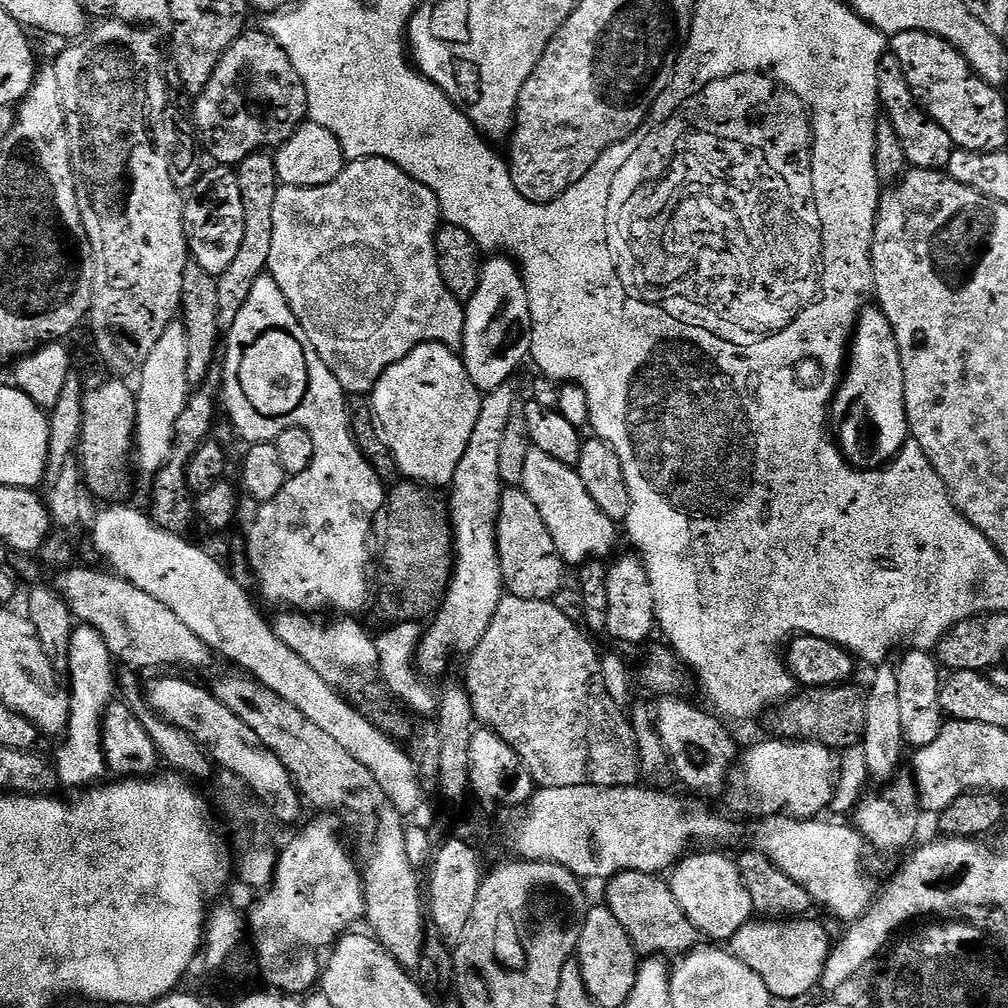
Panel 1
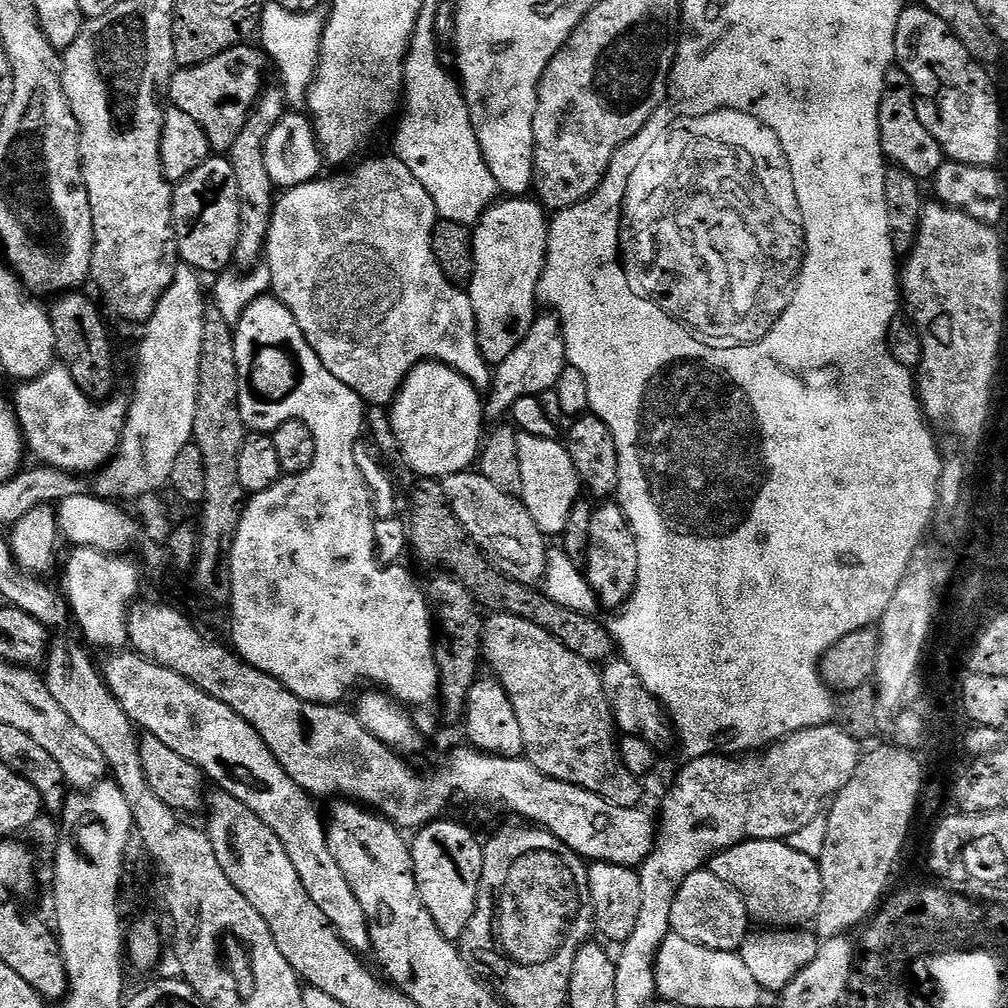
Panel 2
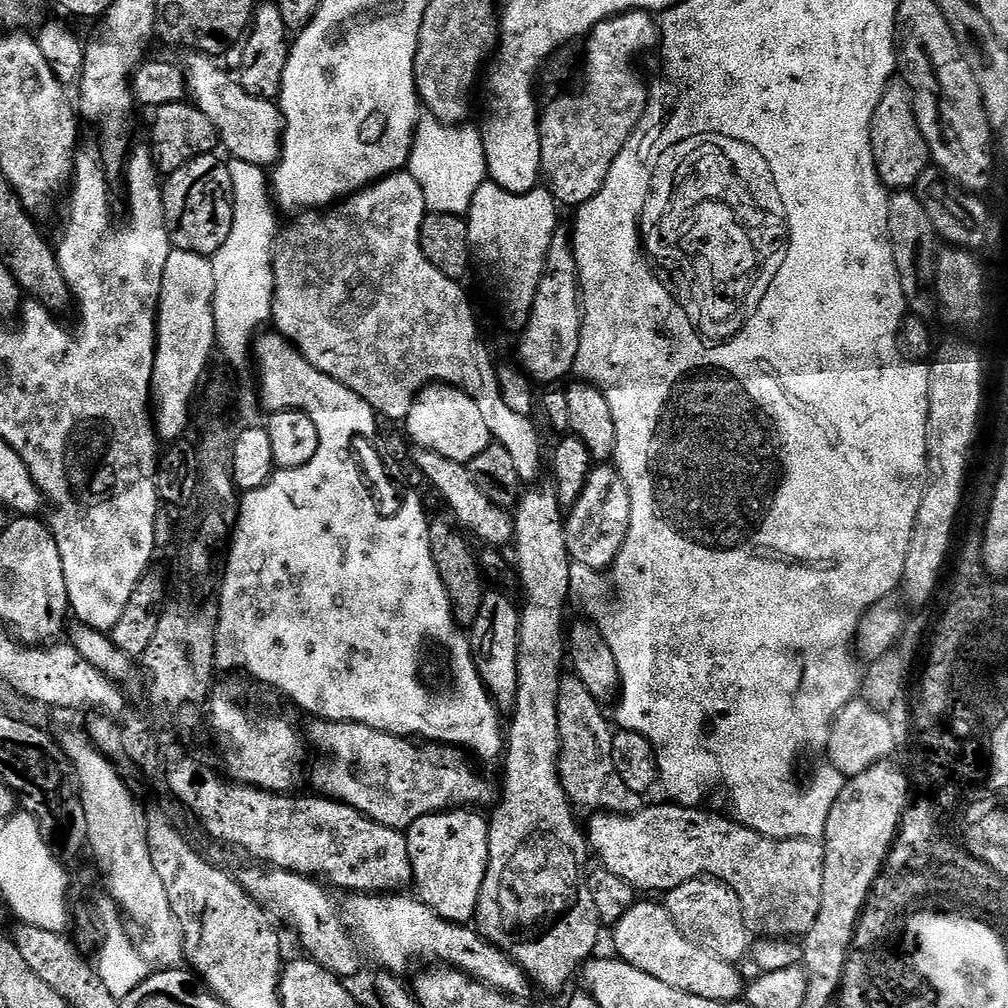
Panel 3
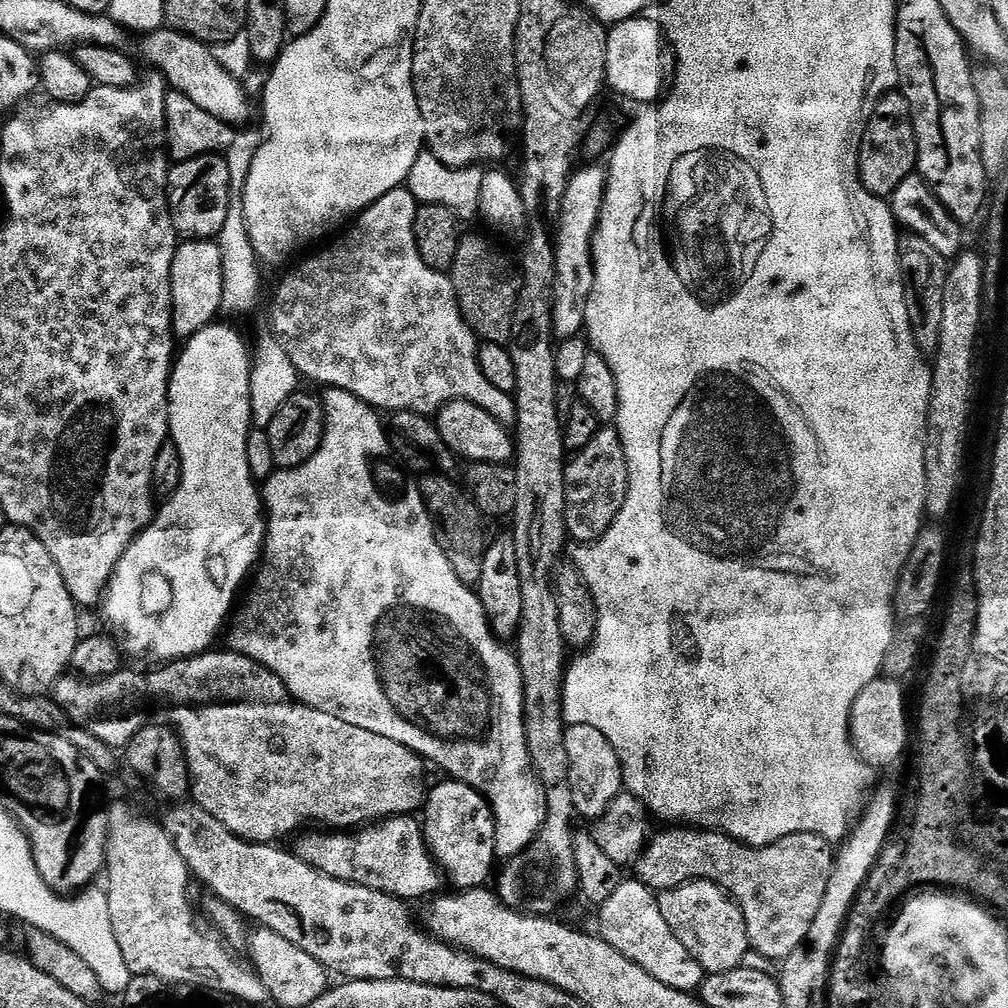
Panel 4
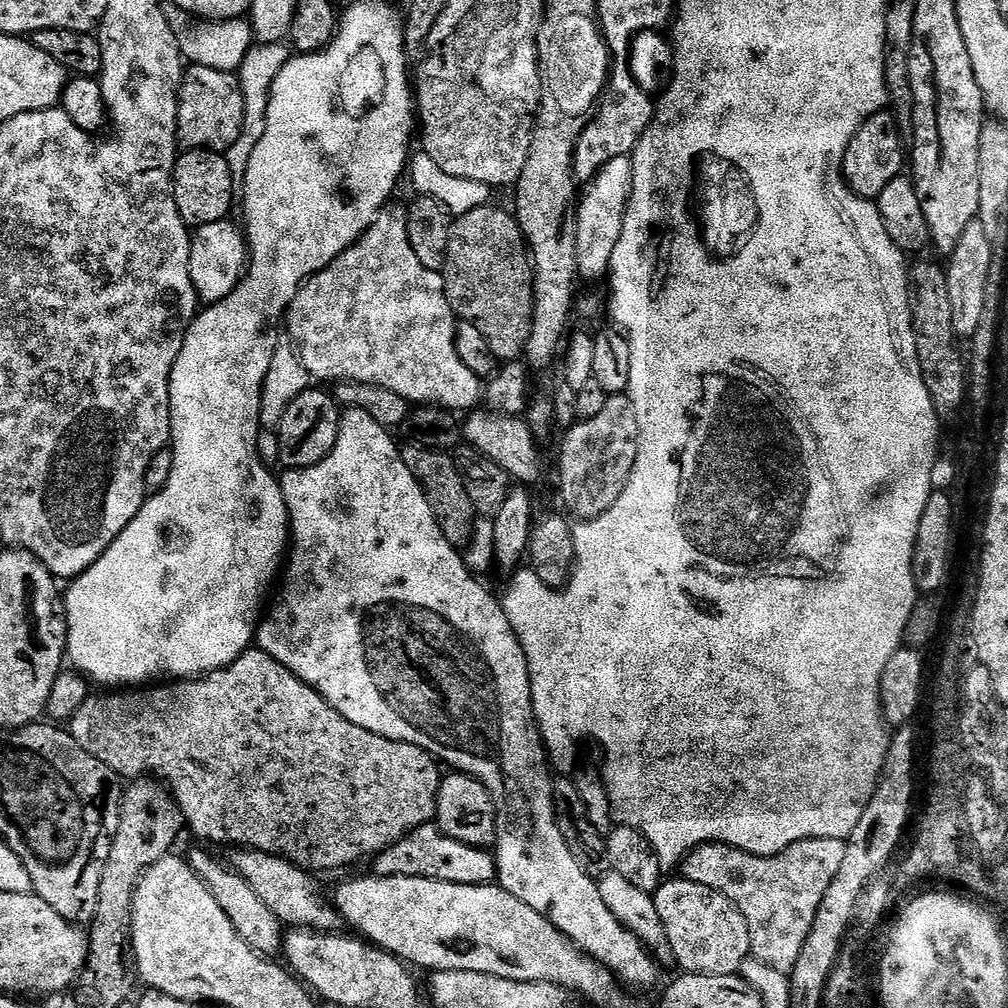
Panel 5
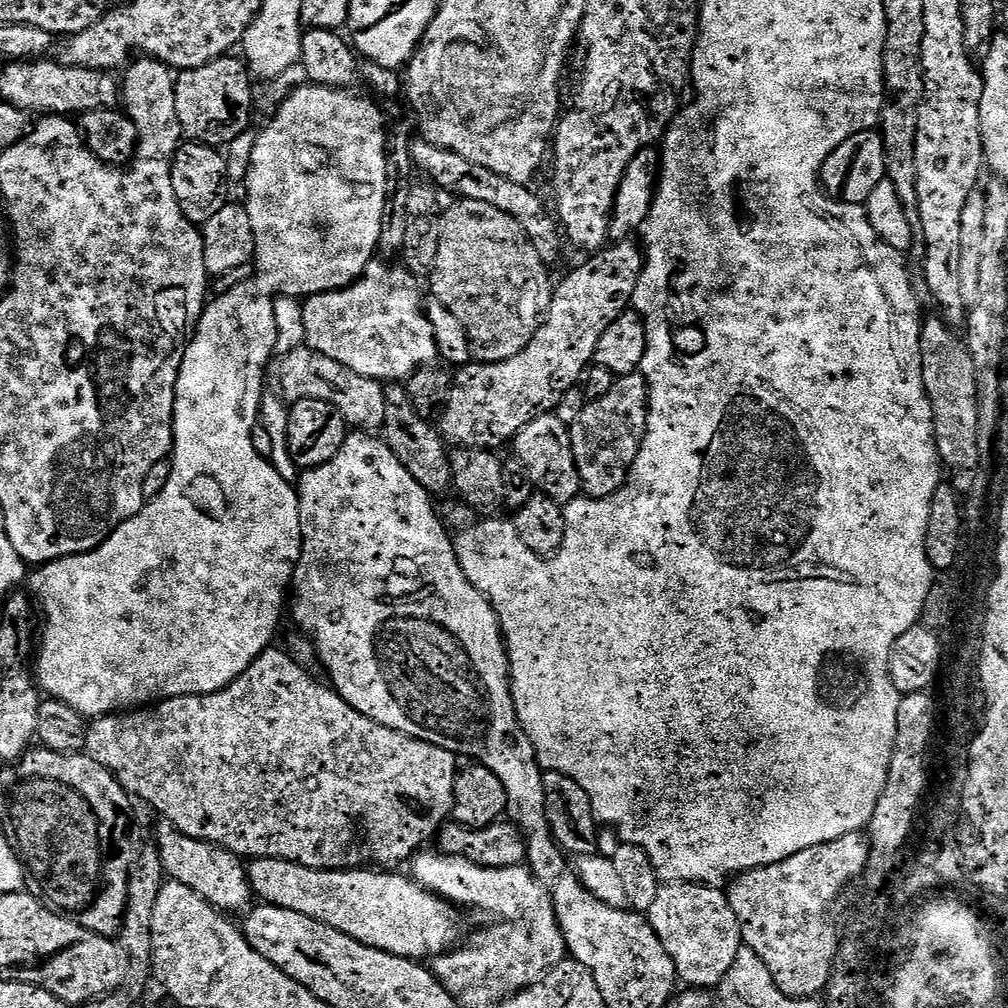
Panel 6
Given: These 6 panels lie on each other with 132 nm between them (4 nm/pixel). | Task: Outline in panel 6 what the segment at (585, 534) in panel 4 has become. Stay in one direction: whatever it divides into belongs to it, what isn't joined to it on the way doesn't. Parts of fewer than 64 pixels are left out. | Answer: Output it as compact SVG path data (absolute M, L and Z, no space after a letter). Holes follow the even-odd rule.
M639 374L622 376L602 398L588 400L570 427L574 466L578 466L580 491L589 500L612 496L628 481L646 434L648 421L648 384Z

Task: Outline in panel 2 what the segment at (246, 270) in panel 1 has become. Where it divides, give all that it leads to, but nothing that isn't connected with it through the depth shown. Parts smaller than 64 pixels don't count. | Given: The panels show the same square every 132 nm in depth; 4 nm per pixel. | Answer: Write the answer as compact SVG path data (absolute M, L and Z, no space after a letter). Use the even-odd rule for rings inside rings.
M265 87L252 113L246 118L246 126L242 126L242 134L234 142L230 159L234 166L234 178L238 182L238 202L240 203L240 233L238 246L234 250L234 264L237 269L255 269L261 263L268 243L268 231L272 221L272 209L275 207L274 185L270 174L266 171L264 147L266 138L270 138L270 130L278 126L278 122L286 115L286 97L283 87Z

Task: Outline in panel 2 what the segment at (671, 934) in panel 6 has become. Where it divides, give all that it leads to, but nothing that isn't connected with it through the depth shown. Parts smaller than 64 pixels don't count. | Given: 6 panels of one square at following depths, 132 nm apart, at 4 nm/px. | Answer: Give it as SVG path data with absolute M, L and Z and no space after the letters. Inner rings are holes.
M711 870L690 874L686 882L682 882L674 898L674 906L670 910L670 922L675 935L686 938L690 942L698 942L698 946L723 952L739 950L744 944L744 939L750 934L748 928L750 917L744 899Z

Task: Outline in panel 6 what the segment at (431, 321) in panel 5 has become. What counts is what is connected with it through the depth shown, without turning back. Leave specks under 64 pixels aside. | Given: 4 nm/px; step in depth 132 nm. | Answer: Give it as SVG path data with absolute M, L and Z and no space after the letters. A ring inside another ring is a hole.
M373 258L353 284L333 292L319 292L317 296L307 297L301 310L304 324L303 343L318 354L326 354L326 358L334 358L334 362L342 362L342 366L350 366L350 370L357 374L381 382L404 382L419 368L435 365L438 357L434 326L430 326L428 321L426 296L420 293L421 281L407 268L395 268L396 266L395 263Z

